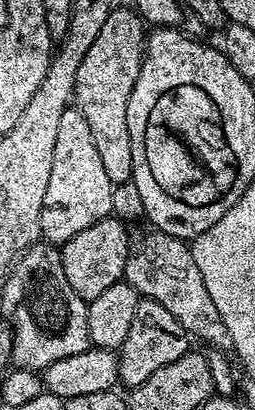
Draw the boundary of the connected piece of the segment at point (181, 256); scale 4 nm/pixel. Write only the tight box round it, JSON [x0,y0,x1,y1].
[124,227,235,353]

